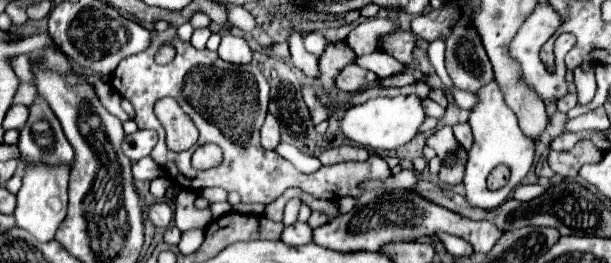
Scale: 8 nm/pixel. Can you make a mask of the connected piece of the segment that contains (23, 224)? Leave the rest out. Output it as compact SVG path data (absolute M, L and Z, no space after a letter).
M32 165L24 171L22 189L16 195L16 225L28 233L32 233L38 241L52 241L56 229L64 221L68 207L68 169L66 167L48 167L48 165Z

